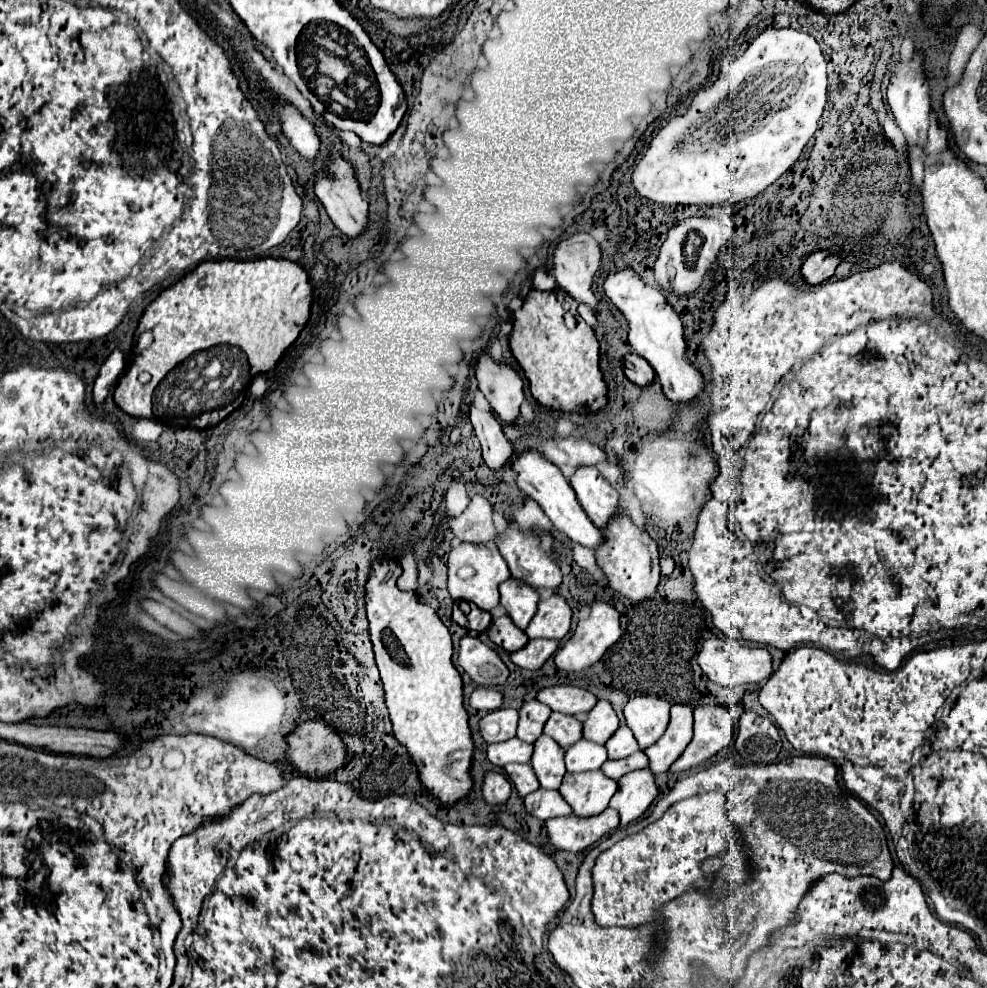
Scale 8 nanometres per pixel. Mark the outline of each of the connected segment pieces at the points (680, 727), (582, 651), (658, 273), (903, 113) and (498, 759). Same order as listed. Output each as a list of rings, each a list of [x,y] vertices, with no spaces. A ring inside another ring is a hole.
[[[676,704],[670,710],[670,724],[664,736],[652,744],[644,754],[650,758],[650,772],[660,774],[684,752],[692,738],[692,708]]]
[[[594,602],[590,608],[590,614],[578,622],[574,634],[570,636],[570,640],[556,652],[554,656],[554,664],[564,670],[564,672],[580,672],[586,670],[590,666],[594,666],[596,662],[602,660],[604,652],[618,642],[618,638],[622,636],[622,628],[620,628],[620,614],[614,606],[604,604],[604,602]]]
[[[686,218],[668,232],[666,242],[662,244],[658,260],[654,264],[652,286],[656,286],[662,292],[674,292],[676,296],[698,292],[704,282],[704,276],[712,270],[712,264],[718,260],[722,246],[726,246],[728,242],[730,242],[730,230],[724,228],[718,220]]]
[[[914,56],[910,62],[898,62],[892,70],[890,70],[890,86],[886,92],[888,98],[888,106],[896,118],[898,128],[902,130],[902,134],[906,136],[908,148],[926,148],[928,144],[928,114],[930,114],[930,96],[928,96],[928,82],[924,76],[924,68],[922,68],[922,58]]]
[[[510,738],[508,742],[498,742],[488,746],[488,760],[494,766],[506,766],[512,762],[530,762],[532,744],[526,744],[518,738]]]

